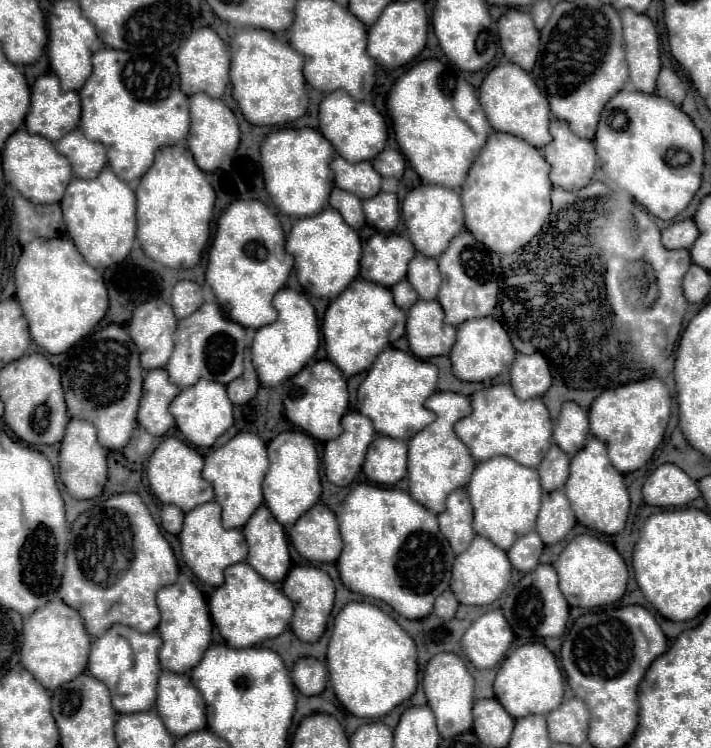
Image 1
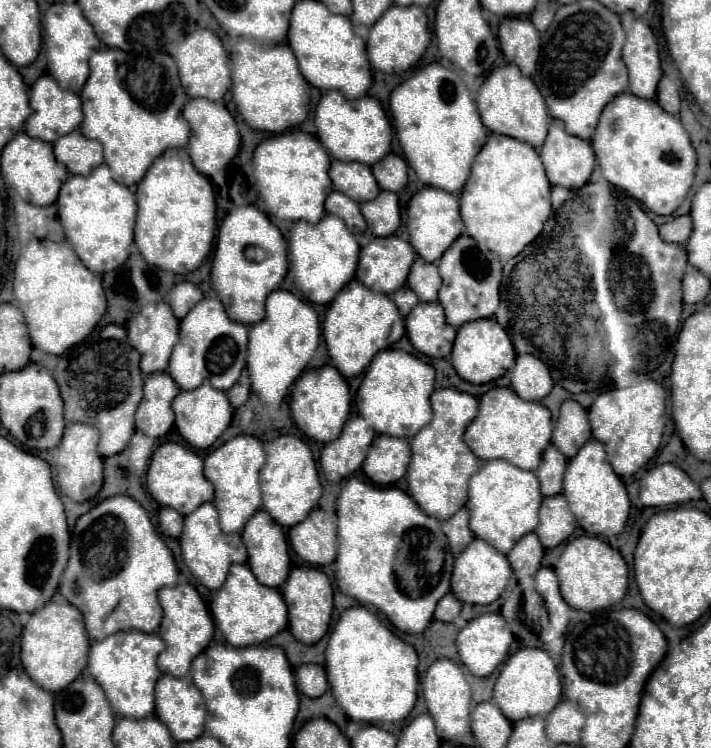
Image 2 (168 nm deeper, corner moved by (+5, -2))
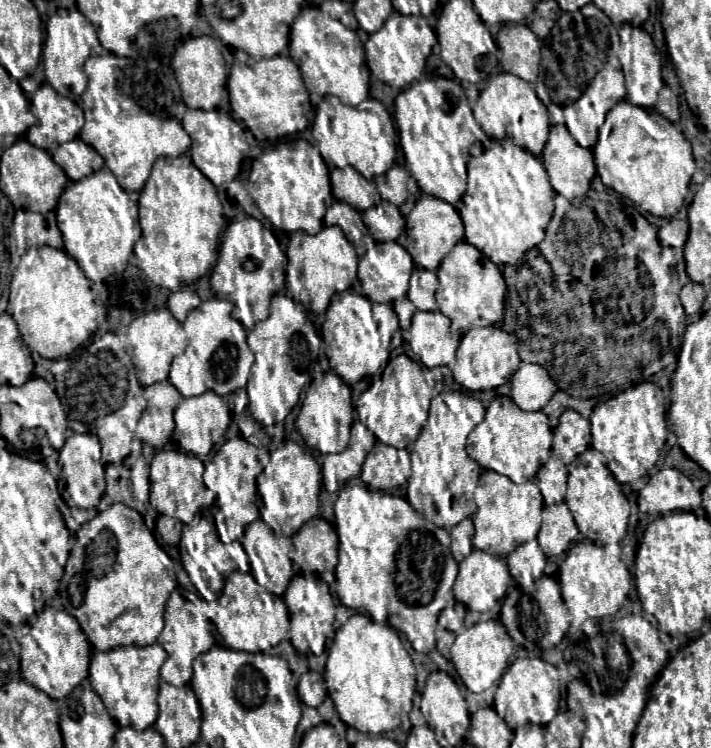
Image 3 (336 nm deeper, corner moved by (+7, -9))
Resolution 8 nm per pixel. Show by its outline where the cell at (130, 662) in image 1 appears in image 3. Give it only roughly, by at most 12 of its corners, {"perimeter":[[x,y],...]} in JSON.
{"perimeter":[[96,651],[90,681],[120,727],[148,729],[166,651]]}

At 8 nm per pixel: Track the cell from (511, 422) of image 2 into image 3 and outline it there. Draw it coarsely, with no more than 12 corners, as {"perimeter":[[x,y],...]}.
{"perimeter":[[496,397],[466,451],[522,483],[550,459],[540,411]]}

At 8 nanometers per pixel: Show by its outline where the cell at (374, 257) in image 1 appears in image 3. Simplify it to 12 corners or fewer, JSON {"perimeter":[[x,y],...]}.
{"perimeter":[[396,241],[375,242],[358,261],[362,294],[394,303],[414,261]]}

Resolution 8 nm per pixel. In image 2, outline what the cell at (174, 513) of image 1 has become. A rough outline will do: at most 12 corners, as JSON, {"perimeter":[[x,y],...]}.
{"perimeter":[[162,508],[158,514],[160,532],[178,538],[184,516]]}

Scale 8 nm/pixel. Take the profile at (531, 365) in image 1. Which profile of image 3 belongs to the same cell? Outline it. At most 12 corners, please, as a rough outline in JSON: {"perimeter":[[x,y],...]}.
{"perimeter":[[536,363],[512,377],[512,399],[524,411],[550,401],[554,383]]}

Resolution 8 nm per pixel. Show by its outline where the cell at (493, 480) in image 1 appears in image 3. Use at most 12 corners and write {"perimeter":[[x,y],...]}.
{"perimeter":[[484,471],[474,549],[506,557],[540,529],[536,481]]}

